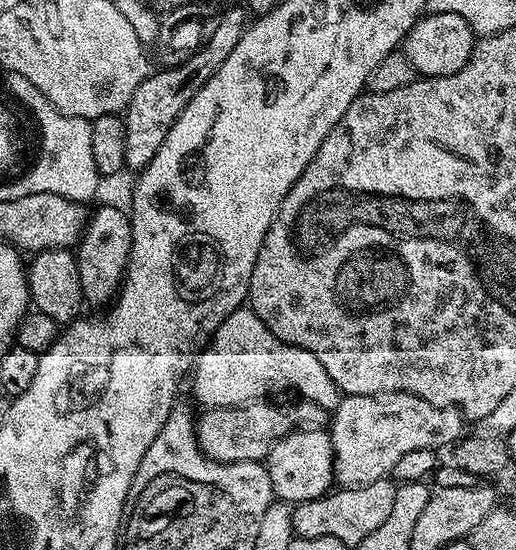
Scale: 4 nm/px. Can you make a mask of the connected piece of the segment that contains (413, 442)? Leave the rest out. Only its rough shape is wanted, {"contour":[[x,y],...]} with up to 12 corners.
{"contour":[[412,394],[340,397],[340,487],[388,477],[464,437],[463,413]]}

